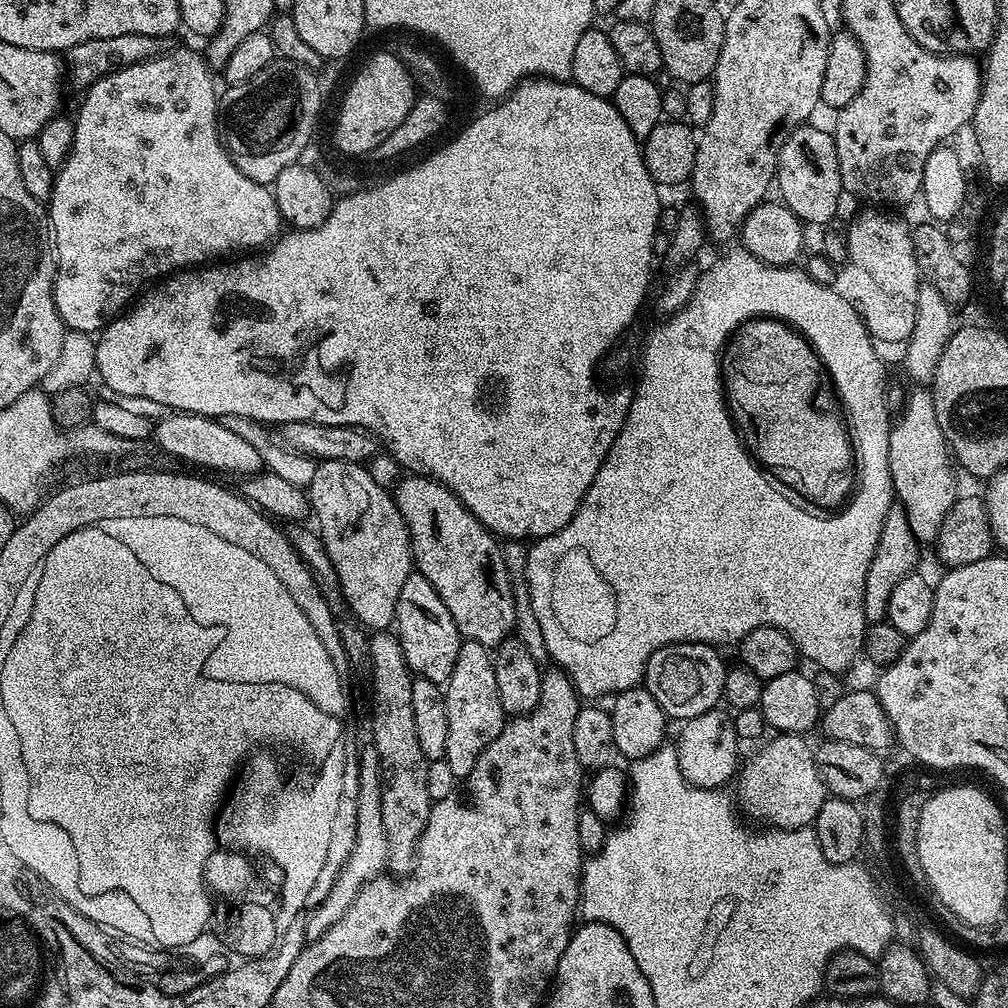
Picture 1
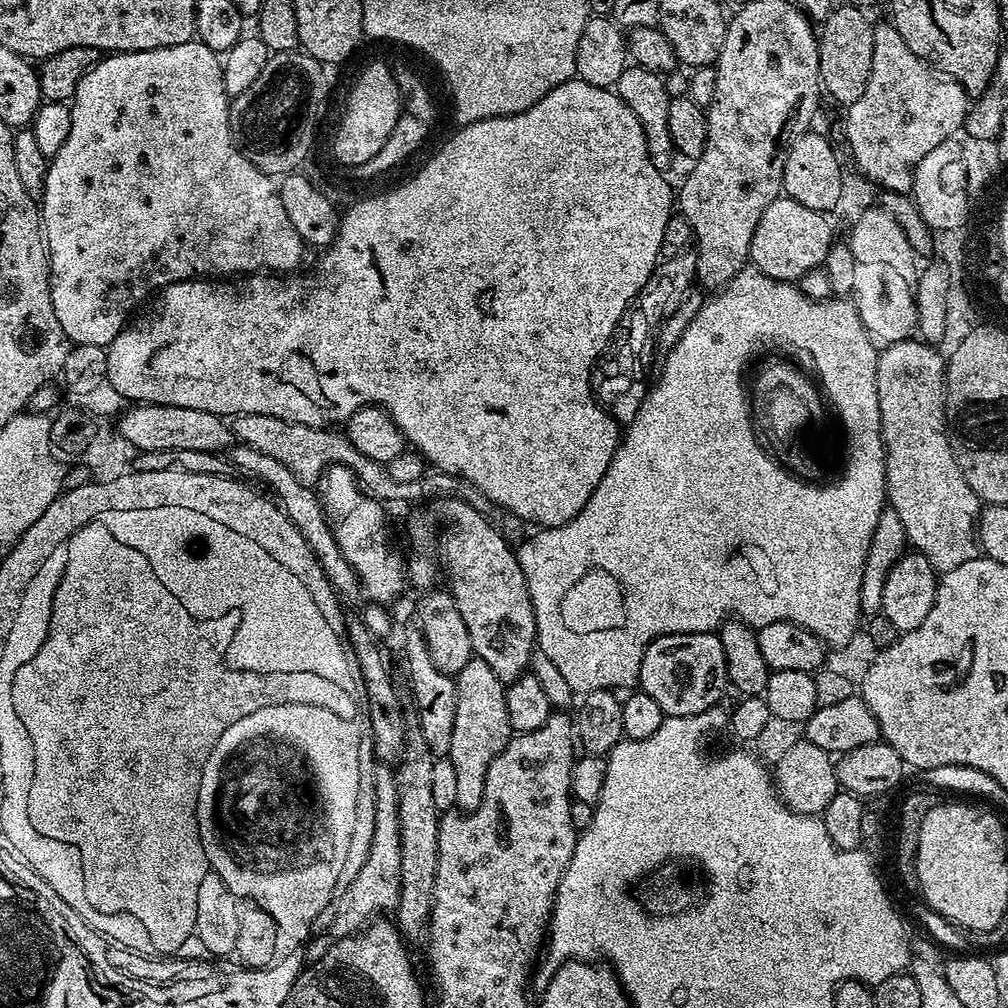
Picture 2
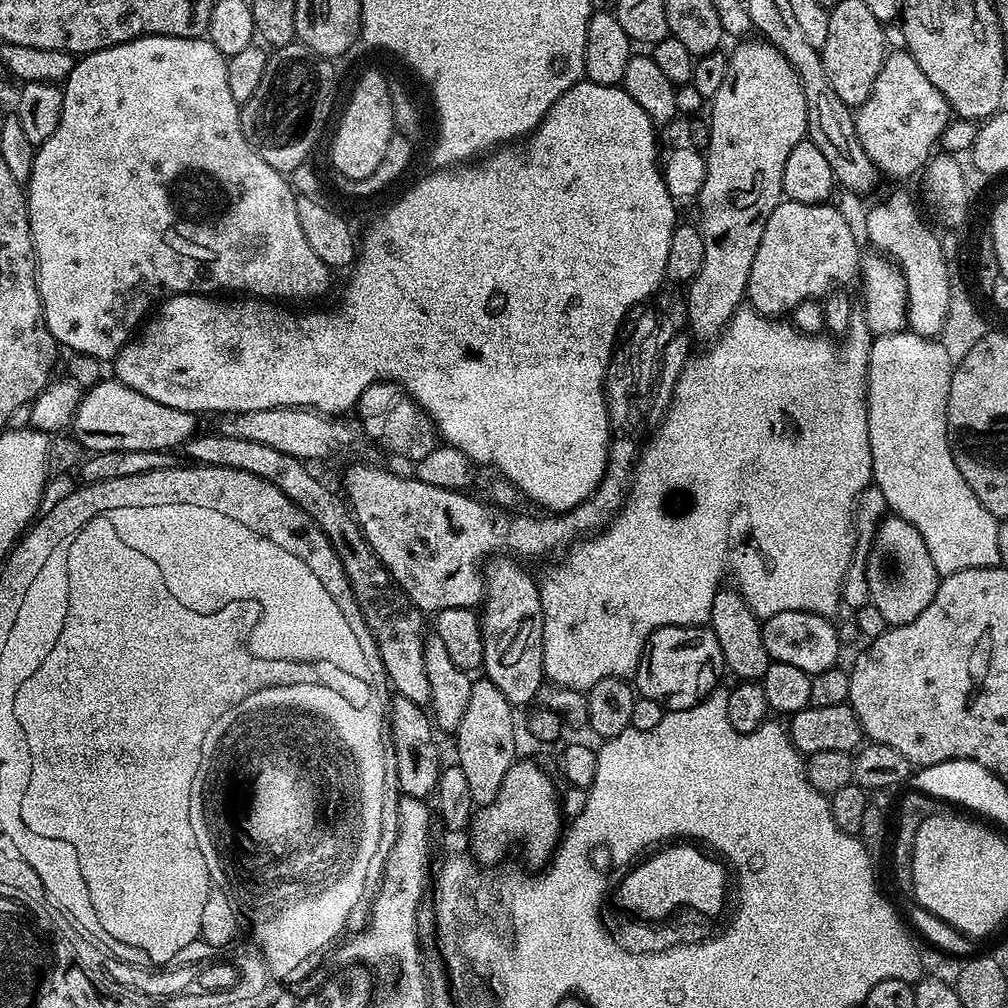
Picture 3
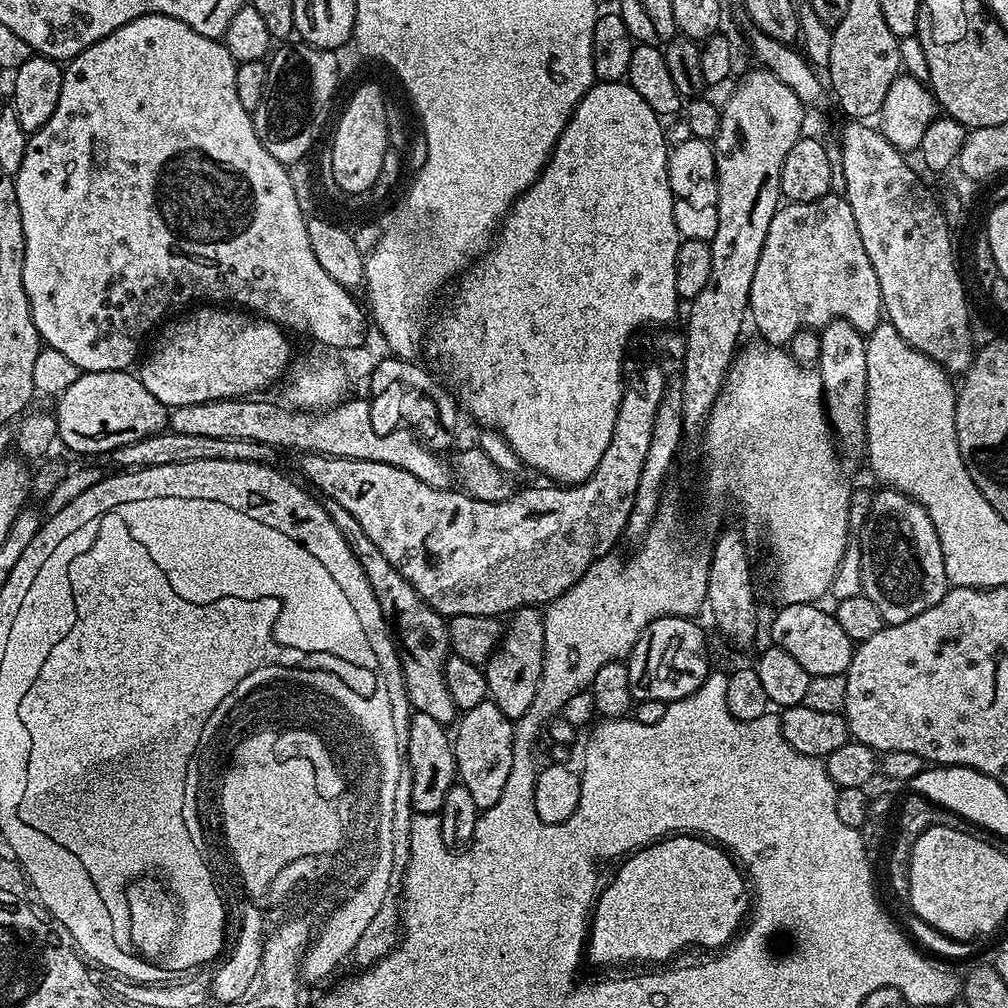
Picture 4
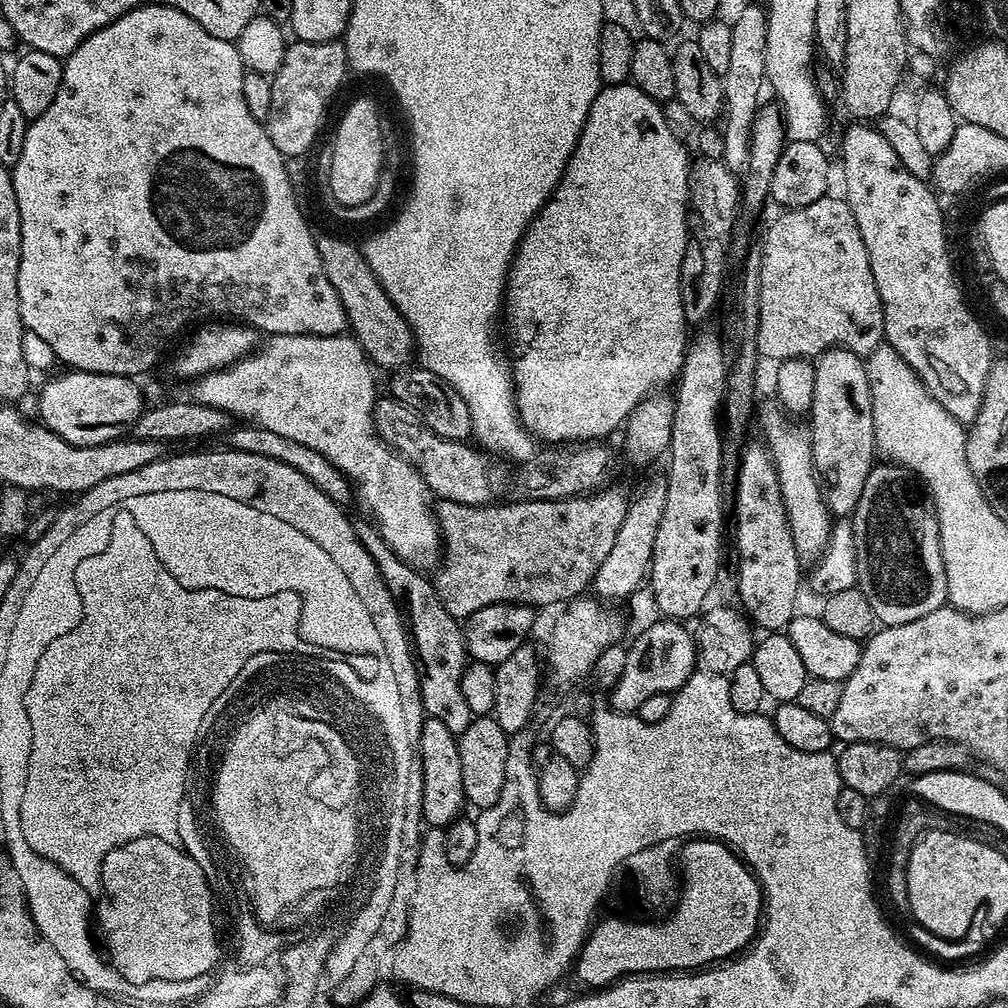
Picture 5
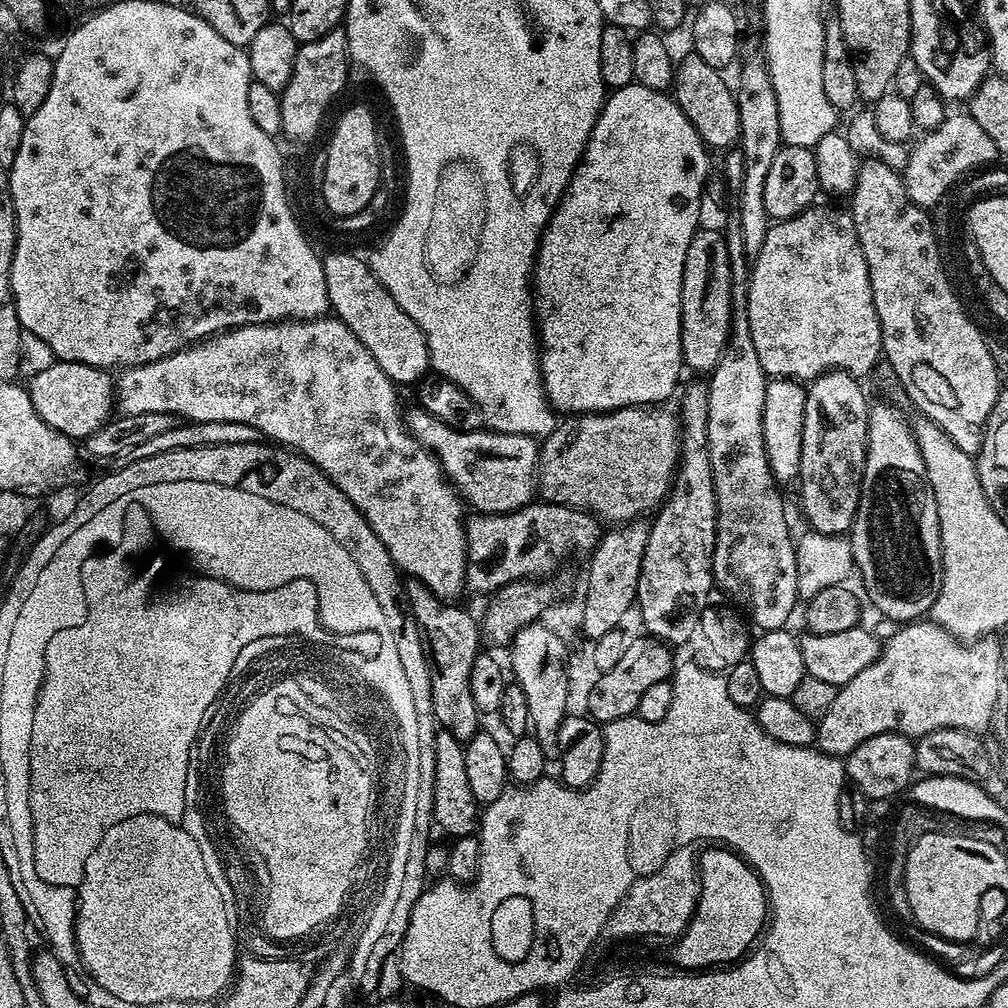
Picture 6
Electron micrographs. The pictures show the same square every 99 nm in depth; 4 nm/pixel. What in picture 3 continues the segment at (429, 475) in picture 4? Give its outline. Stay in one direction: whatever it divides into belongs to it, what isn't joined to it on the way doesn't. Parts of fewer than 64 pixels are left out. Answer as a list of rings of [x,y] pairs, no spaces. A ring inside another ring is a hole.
[[[271,408],[253,412],[237,412],[227,417],[228,425],[222,431],[228,436],[250,438],[250,442],[262,442],[262,446],[274,446],[282,454],[290,454],[305,462],[332,456],[343,448],[348,448],[362,432],[355,419],[343,415],[325,416],[323,412],[313,412],[311,408]]]

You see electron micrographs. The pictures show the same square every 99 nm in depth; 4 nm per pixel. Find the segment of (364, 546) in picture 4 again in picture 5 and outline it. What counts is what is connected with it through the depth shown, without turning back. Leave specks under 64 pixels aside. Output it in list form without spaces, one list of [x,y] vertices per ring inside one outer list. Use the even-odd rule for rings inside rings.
[[[364,520],[355,521],[356,533],[366,546],[370,558],[374,558],[390,594],[406,617],[406,627],[420,673],[420,701],[425,713],[441,721],[458,738],[474,718],[470,706],[466,706],[466,697],[462,695],[462,674],[470,657],[468,648],[464,645],[461,621],[452,616],[446,606],[442,606],[435,583],[429,577],[427,580],[424,577],[427,575],[421,569],[411,568],[409,564],[402,562],[402,558],[398,558],[398,554],[390,550],[376,525]]]

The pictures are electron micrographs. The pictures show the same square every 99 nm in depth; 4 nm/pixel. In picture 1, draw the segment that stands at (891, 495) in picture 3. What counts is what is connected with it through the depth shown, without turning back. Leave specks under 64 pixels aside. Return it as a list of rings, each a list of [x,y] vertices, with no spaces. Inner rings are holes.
[[[920,386],[913,388],[904,400],[900,417],[891,421],[886,476],[892,479],[895,499],[904,508],[914,535],[920,542],[932,542],[940,533],[946,514],[954,506],[958,489],[956,476],[952,473],[954,460],[942,434],[942,426],[938,426],[938,414],[934,414],[932,393]]]

